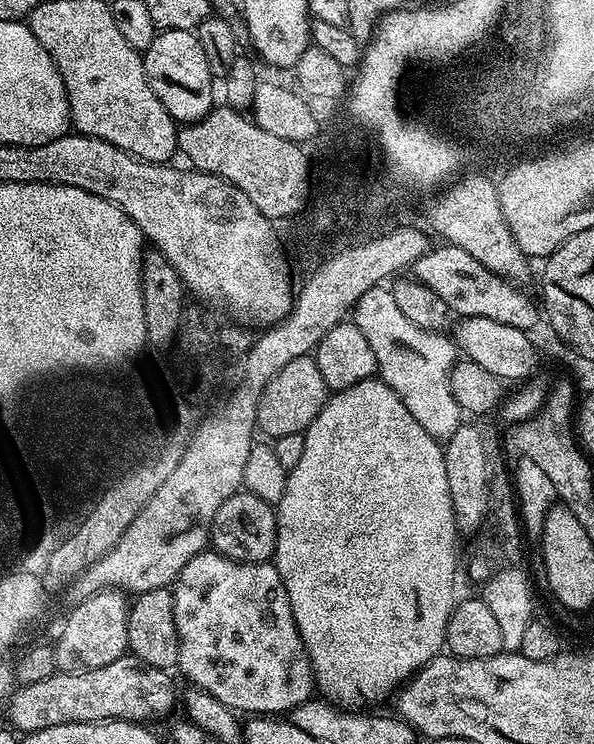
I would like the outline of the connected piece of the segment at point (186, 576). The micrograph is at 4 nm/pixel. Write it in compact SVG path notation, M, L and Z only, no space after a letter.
M205 550L199 552L176 575L172 588L174 598L174 622L178 626L178 642L180 643L180 663L178 672L188 679L189 685L206 690L218 698L218 702L225 704L237 714L288 714L302 702L306 702L313 695L314 681L312 678L312 664L304 649L302 638L298 634L298 626L294 622L294 614L290 610L290 598L286 598L286 586L282 586L282 578L278 574L275 563L244 564L241 560L226 558L221 552Z

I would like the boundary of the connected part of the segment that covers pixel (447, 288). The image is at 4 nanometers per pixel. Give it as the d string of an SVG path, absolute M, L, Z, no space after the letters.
M450 243L440 247L444 248L433 247L425 256L418 258L414 276L420 283L434 290L455 315L457 312L457 317L494 318L494 322L502 322L506 326L532 330L536 324L536 312L538 316L538 304L524 293L523 287L486 270L486 266L482 266L478 258L466 254L466 250L455 248Z

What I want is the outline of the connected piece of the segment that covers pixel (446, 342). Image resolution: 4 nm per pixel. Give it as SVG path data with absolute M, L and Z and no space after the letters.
M388 286L371 288L366 290L366 294L362 294L362 298L358 298L354 309L354 323L358 326L358 330L362 330L366 342L370 342L370 347L374 350L379 379L383 380L386 386L390 386L390 390L400 395L406 410L414 414L414 419L422 425L422 430L426 430L426 434L430 434L438 441L446 442L462 423L462 413L450 390L448 377L449 371L456 365L458 359L458 349L453 337L446 336L443 331L423 329L422 326L410 322L394 302L394 294Z

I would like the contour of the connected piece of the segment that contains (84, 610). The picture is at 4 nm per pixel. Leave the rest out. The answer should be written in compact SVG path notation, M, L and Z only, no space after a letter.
M105 590L83 597L79 602L81 604L65 618L60 637L54 640L56 666L61 672L81 672L94 670L98 666L110 666L110 662L128 652L126 622L129 597L119 590Z

